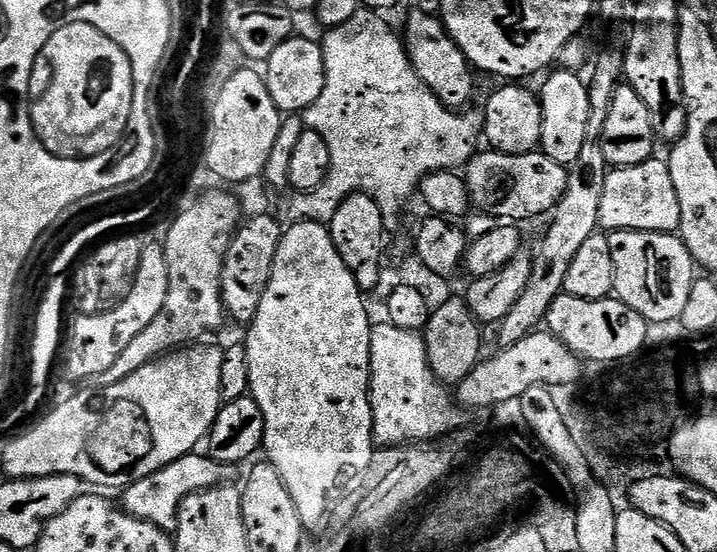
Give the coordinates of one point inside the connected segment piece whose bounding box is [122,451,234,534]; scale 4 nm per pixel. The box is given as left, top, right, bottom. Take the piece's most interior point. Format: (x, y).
(156, 499)

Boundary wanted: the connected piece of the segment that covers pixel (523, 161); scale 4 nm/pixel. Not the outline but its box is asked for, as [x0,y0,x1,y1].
[466,150,568,222]

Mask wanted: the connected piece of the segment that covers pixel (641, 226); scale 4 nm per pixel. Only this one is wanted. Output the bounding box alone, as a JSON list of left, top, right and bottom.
[599,158,679,233]

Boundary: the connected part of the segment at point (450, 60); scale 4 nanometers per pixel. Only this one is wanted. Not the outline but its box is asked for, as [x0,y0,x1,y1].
[402,12,477,110]

